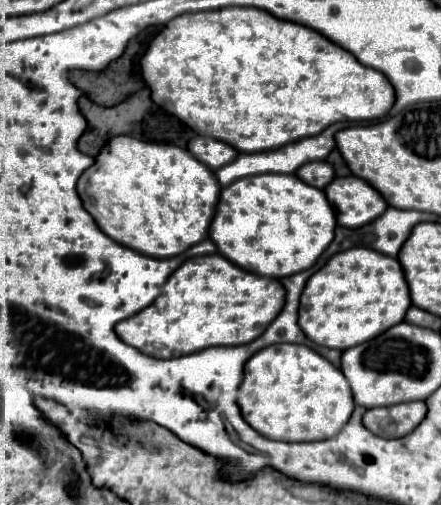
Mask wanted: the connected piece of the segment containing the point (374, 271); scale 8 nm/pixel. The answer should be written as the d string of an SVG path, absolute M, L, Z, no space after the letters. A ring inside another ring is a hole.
M353 247L333 255L307 281L301 295L299 325L317 345L345 351L401 323L409 307L411 295L401 263L375 249Z

